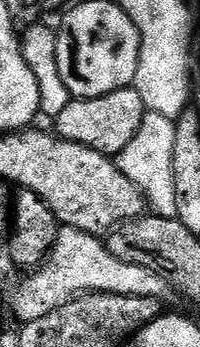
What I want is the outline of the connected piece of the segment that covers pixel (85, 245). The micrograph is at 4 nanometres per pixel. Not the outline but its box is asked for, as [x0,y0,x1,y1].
[22,227,168,319]

